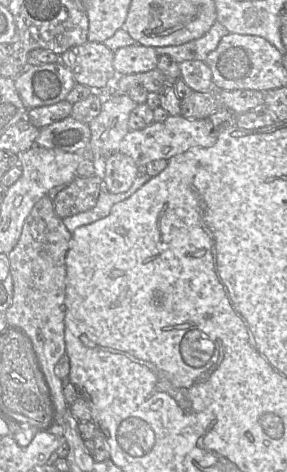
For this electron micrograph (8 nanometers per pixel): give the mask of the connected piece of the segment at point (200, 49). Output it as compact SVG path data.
M218 21L200 38L180 45L156 47L159 56L168 55L178 63L185 60L205 61L207 55L216 49L222 37L229 31Z

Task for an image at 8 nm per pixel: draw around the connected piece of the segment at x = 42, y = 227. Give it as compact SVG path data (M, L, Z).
M47 195L34 205L24 222L19 241L8 253L13 298L5 318L8 326L19 327L32 342L57 407L55 424L69 407L63 394L63 381L56 375L55 366L65 354L65 259L71 238L71 232L54 211L54 200Z

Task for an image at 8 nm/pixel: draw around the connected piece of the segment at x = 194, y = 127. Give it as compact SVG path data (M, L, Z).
M170 115L165 121L154 121L140 130L130 130L118 145L116 152L130 156L138 166L146 165L158 159L170 159L194 147L211 147L218 138L219 131L215 129L210 119L188 119L181 115Z

